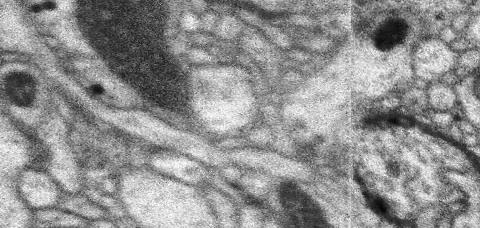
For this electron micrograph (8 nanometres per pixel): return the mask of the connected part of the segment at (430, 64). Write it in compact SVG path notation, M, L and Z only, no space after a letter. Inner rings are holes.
M439 36L423 40L415 52L417 74L429 84L436 83L446 74L458 72L461 52Z

